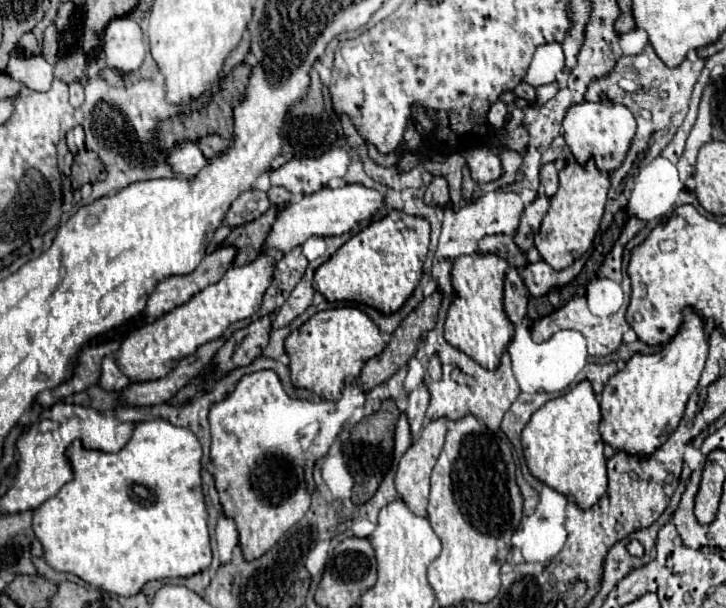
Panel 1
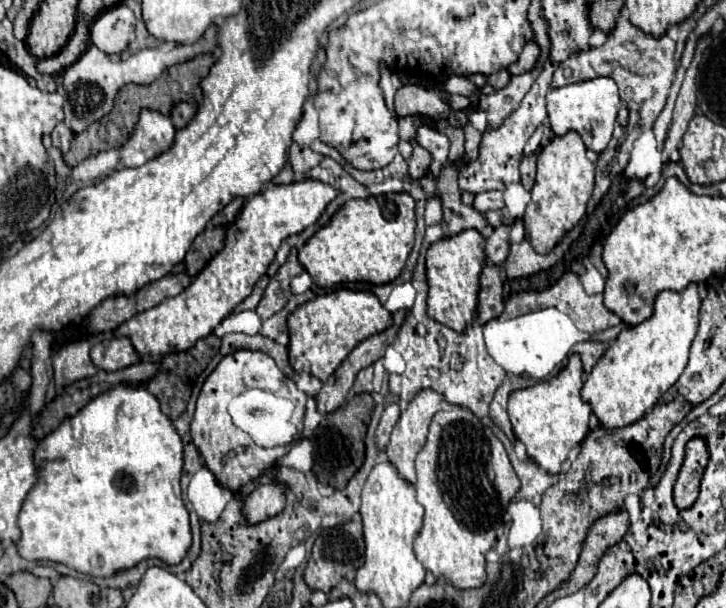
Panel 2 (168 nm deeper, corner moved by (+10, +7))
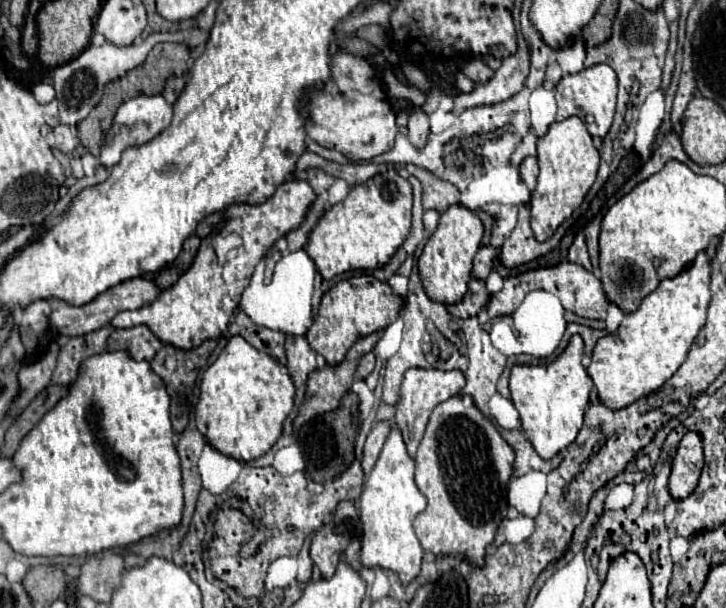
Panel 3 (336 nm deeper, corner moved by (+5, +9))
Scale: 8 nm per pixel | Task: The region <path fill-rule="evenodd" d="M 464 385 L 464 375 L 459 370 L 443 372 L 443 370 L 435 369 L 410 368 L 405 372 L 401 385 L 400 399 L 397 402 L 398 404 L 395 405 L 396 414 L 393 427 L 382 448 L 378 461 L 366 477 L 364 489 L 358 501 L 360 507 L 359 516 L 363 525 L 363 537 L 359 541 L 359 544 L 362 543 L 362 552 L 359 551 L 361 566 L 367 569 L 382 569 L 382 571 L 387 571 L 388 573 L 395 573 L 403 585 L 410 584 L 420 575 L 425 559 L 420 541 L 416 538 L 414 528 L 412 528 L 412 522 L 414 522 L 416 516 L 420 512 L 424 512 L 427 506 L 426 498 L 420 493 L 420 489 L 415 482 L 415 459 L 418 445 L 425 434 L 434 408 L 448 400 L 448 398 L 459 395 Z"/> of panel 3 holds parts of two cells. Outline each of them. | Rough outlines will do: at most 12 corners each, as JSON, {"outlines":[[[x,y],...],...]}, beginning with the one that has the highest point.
{"outlines":[[[410,368],[393,427],[416,459],[434,408],[465,385],[459,370]],[[391,428],[358,501],[361,566],[403,585],[425,559],[427,501]]]}

